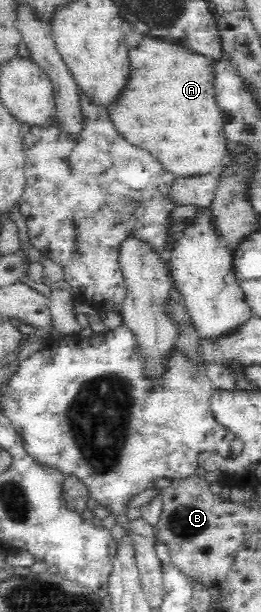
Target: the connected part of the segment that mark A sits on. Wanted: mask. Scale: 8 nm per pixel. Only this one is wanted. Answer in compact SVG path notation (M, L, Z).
M144 36L140 45L129 51L130 79L120 99L109 109L118 131L136 147L146 147L168 171L177 177L196 177L215 173L228 159L224 133L224 113L216 103L215 61L182 44Z

